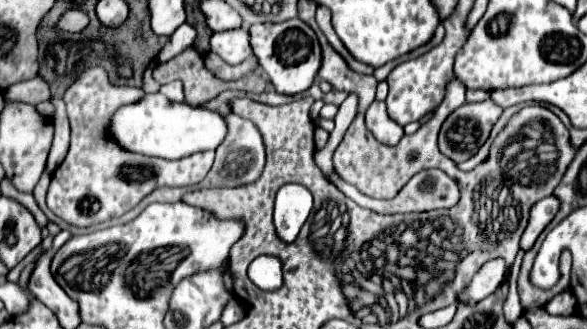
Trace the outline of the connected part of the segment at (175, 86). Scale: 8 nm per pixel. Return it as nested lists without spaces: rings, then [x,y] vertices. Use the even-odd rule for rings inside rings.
[[[172,81],[168,85],[162,85],[160,93],[166,95],[170,101],[184,101],[184,93],[182,93],[182,83],[180,81]]]

